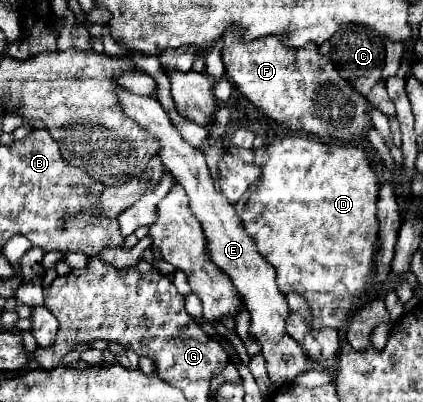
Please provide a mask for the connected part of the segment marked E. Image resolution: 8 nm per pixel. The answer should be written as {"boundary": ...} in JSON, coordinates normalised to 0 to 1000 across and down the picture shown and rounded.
{"boundary":[[[284,226],[284,261],[293,266],[298,286],[312,286],[312,296],[322,296],[322,306],[336,306],[336,316],[350,321],[378,351],[374,386],[378,386],[388,415],[411,435],[411,445],[444,480],[454,530],[473,550],[478,575],[492,595],[492,619],[496,619],[501,649],[525,674],[539,674],[563,729],[577,739],[582,769],[596,789],[591,833],[619,858],[619,883],[629,893],[629,918],[634,918],[638,948],[652,958],[690,953],[709,928],[719,928],[738,913],[738,898],[719,883],[714,863],[671,818],[676,794],[681,794],[681,754],[676,754],[676,739],[662,734],[662,724],[652,714],[648,664],[634,659],[634,649],[605,619],[600,595],[582,580],[567,540],[558,535],[553,510],[530,490],[530,480],[520,480],[506,465],[506,445],[501,445],[501,430],[487,410],[478,376],[430,346],[421,321],[407,316],[402,291],[383,271],[383,261],[364,241],[317,236],[303,226]]]}

